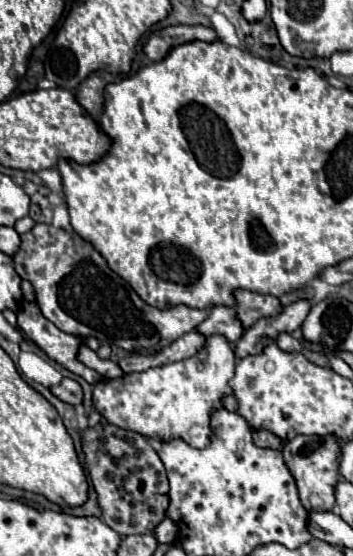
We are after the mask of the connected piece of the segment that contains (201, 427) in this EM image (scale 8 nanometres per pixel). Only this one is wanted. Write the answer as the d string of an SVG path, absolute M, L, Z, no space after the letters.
M209 336L205 346L187 360L145 372L123 374L119 378L101 378L93 386L93 408L113 426L133 430L145 438L173 440L181 438L193 448L205 448L211 442L209 418L223 406L223 398L233 394L229 380L235 372L235 354L225 336Z

